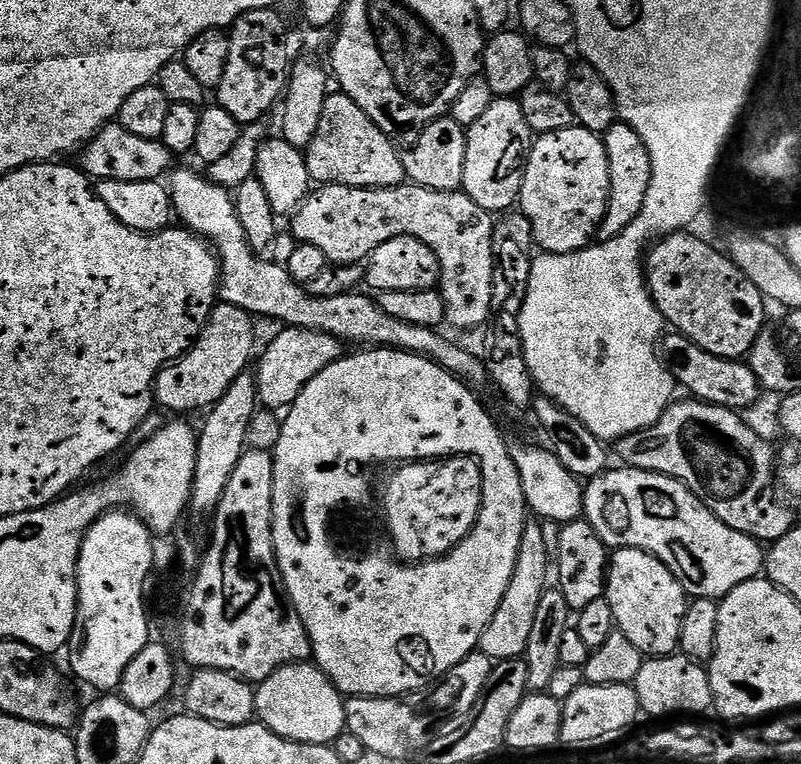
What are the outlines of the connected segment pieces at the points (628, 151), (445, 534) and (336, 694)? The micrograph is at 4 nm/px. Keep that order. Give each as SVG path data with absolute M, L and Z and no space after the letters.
M623 122L612 124L610 130L602 133L602 139L610 166L610 190L606 214L604 221L600 223L598 236L600 240L609 240L622 234L622 230L626 230L626 226L630 226L630 222L638 218L642 210L642 202L646 202L646 190L650 190L652 163L650 154L646 150L646 142L642 142L642 138L634 134L629 124Z
M449 456L438 460L404 462L397 468L400 469L398 469L384 484L384 520L388 523L389 534L392 535L390 544L394 549L395 555L404 562L423 562L425 560L434 560L441 556L448 555L452 549L457 548L458 545L472 533L473 528L476 527L476 519L480 516L480 503L484 500L484 483L482 482L479 464L470 456Z
M315 663L284 664L274 670L274 674L259 681L255 693L259 723L284 740L331 746L346 731L345 697Z

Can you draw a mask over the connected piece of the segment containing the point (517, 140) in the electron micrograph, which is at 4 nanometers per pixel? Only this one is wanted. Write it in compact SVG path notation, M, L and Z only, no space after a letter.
M493 99L490 110L486 110L486 114L466 131L466 170L462 190L474 203L482 206L482 210L493 214L507 213L520 199L524 168L528 165L528 152L534 139L526 118L522 118L519 99Z

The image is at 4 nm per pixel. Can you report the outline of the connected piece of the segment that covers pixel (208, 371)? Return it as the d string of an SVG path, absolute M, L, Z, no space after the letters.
M223 302L217 303L206 322L206 326L200 331L200 336L196 339L196 343L179 360L169 364L167 368L162 369L156 375L154 385L155 403L159 407L161 404L162 407L176 412L172 414L196 412L199 408L207 410L216 404L218 398L222 398L222 394L226 394L230 384L249 367L248 359L252 356L252 323L254 323L253 317L246 310Z

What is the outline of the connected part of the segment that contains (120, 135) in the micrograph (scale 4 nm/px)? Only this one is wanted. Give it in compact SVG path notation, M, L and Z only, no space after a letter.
M118 122L107 124L94 139L79 149L79 156L80 171L96 182L102 180L113 180L114 182L160 180L163 172L167 173L174 164L174 157L166 145L160 143L159 140L138 138L138 134L130 134L130 130L126 130Z

